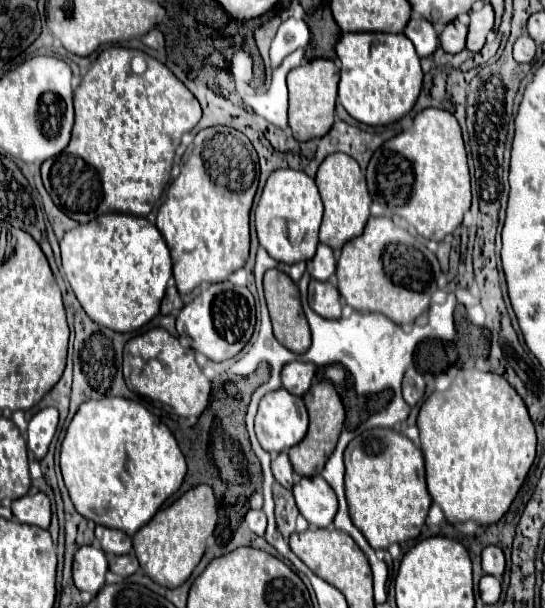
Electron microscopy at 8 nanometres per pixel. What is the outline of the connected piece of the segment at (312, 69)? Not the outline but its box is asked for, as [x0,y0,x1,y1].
[288,59,340,141]

